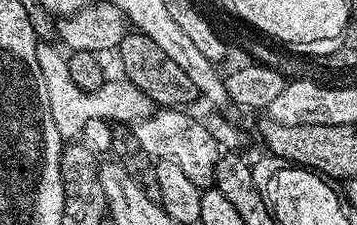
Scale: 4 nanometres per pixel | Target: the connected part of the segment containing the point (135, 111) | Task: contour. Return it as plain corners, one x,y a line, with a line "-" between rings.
49,42
38,43
37,57
39,70
43,70
43,82
47,86
47,98
51,101
51,118
55,118
55,126
59,129
62,141
69,142
72,136
80,137
84,124
91,118
132,125
154,111
154,103
149,100
147,94
137,89
134,81
129,78
106,79
105,84
94,92
79,90
79,86
75,86
74,80
71,79
71,70
67,70
66,57
60,56
53,46

